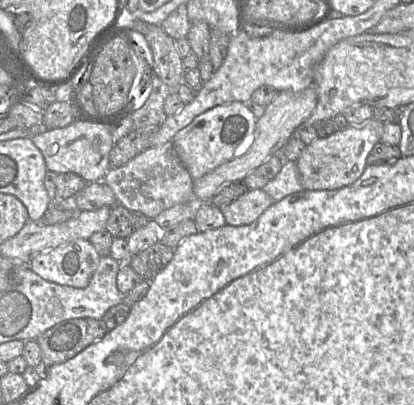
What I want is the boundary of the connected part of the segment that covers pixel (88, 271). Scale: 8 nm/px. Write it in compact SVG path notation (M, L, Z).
M77 239L40 252L29 267L47 281L85 288L98 268L100 257L88 239Z

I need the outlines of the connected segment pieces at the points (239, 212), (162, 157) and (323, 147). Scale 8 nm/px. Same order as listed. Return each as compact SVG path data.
M262 189L248 190L236 201L219 208L231 226L242 226L256 221L273 204L273 200Z
M172 141L150 146L126 164L110 168L101 181L112 189L117 204L129 211L142 212L151 220L174 205L194 200L194 179L176 154Z
M372 118L361 126L349 126L326 138L317 138L305 147L296 161L302 190L337 190L354 183L367 167L367 158L374 145L380 142L384 123Z

